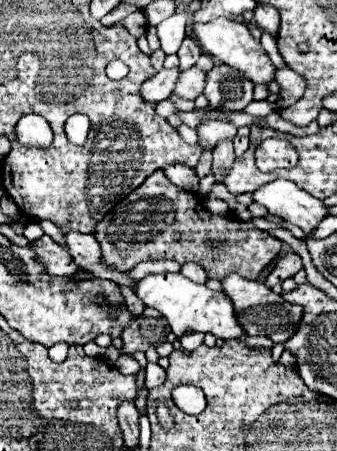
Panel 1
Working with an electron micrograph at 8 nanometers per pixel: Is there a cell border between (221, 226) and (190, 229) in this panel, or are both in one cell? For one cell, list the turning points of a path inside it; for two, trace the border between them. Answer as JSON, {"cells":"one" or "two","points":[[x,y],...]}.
{"cells":"one","points":[[205,225]]}

